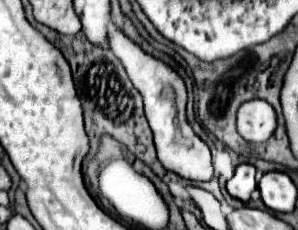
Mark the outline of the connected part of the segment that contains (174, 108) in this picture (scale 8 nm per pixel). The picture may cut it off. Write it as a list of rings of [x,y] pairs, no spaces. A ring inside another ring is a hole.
[[[118,28],[108,30],[108,46],[124,64],[124,68],[126,68],[132,84],[136,86],[136,90],[144,96],[144,114],[146,114],[150,128],[154,132],[154,144],[156,144],[156,150],[158,150],[160,164],[166,170],[170,170],[170,172],[174,172],[174,174],[178,174],[186,180],[192,180],[192,182],[210,180],[214,176],[214,168],[212,168],[212,160],[210,160],[210,148],[204,140],[200,140],[194,134],[192,126],[186,120],[188,90],[186,90],[186,84],[180,78],[180,74],[176,70],[172,70],[168,64],[164,64],[162,60],[146,54],[136,42],[132,42]]]

